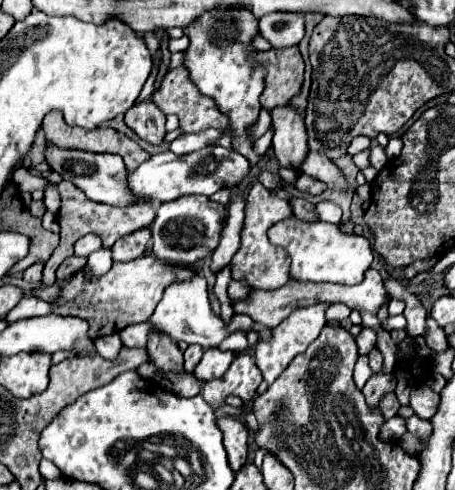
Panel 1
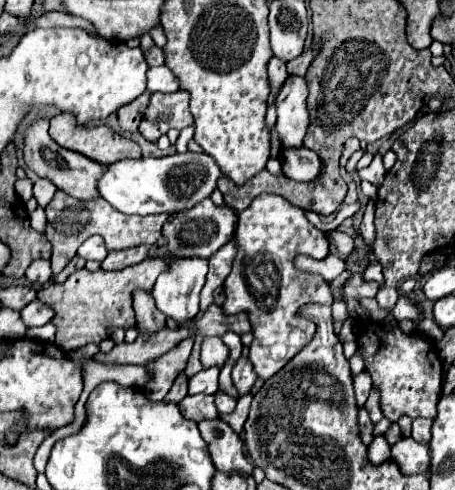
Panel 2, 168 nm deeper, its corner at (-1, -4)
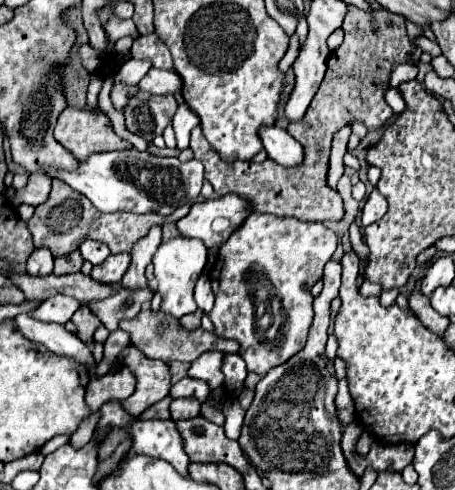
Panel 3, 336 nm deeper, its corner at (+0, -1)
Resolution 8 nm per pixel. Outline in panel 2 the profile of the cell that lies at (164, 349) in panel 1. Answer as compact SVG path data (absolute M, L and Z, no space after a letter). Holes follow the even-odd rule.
M136 291L134 311L136 311L136 321L138 321L136 327L140 333L158 333L166 329L166 317L156 309L150 293Z

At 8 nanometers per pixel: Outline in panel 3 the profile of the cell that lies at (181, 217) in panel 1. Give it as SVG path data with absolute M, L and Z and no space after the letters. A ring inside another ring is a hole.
M227 194L195 204L191 212L177 222L177 228L181 236L199 238L207 248L221 246L243 226L251 212L251 202L247 202L247 198Z

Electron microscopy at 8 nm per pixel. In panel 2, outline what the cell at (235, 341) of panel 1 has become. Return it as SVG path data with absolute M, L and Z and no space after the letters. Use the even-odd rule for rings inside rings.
M206 337L204 339L204 343L202 343L202 355L200 355L204 369L208 369L212 365L218 365L222 369L226 357L228 357L228 347L222 343L220 337Z

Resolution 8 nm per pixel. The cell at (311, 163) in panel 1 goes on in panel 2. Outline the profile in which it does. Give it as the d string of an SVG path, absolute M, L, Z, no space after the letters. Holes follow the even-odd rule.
M306 147L284 149L282 169L284 169L284 175L294 181L314 181L322 171L322 161L314 151Z

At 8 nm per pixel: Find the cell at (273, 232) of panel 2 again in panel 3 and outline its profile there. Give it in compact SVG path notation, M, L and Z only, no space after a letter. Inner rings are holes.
M255 212L221 246L219 258L209 272L215 294L215 306L209 312L209 318L215 326L213 332L217 338L239 342L237 354L245 360L249 372L265 376L271 368L281 366L305 346L309 326L313 322L311 288L315 282L319 282L319 278L323 278L323 266L327 260L331 260L337 242L337 234L323 222L301 222L297 218L277 218L273 214Z

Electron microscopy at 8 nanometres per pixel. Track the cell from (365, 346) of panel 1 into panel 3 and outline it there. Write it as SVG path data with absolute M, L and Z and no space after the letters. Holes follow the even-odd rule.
M346 377L341 379L338 383L338 392L335 403L337 407L338 419L342 426L350 424L355 419L355 408L353 399L349 394Z

